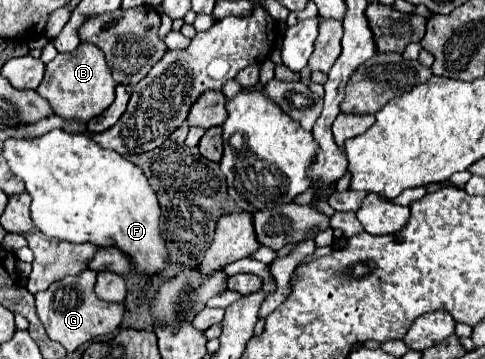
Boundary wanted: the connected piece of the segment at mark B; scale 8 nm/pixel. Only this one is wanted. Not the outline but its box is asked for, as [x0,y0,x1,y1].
[37,44,131,134]

